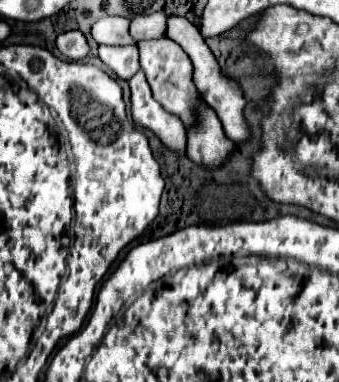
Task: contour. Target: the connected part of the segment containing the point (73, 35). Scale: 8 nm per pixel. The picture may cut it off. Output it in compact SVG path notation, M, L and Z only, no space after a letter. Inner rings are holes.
M70 30L64 32L56 38L56 48L68 58L68 60L82 60L90 48L86 42L86 36L80 30Z

